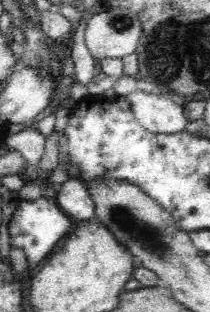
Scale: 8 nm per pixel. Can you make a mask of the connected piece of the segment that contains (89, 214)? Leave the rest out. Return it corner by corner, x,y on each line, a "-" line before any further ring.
68,179
57,186
54,200
69,217
77,220
95,218
95,204
80,179

